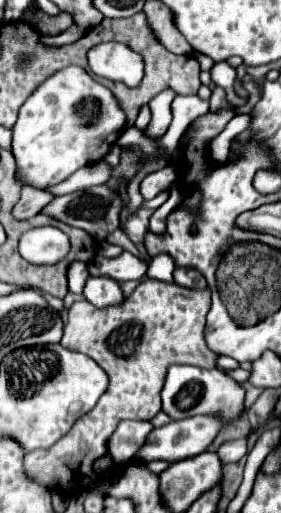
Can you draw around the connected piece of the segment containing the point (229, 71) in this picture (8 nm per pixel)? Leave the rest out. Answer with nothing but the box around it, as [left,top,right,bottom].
[210,61,236,95]

